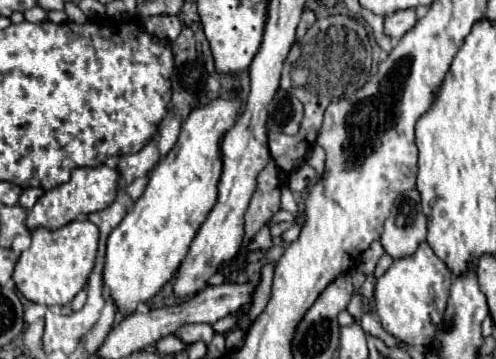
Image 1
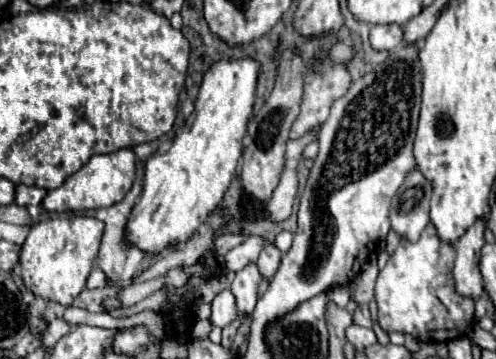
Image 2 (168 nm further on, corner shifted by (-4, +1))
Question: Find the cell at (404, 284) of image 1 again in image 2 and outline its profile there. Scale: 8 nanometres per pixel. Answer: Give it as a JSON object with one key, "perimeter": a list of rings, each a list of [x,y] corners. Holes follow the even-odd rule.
{"perimeter":[[[428,225],[416,243],[400,239],[398,249],[388,259],[376,279],[378,323],[388,333],[410,333],[418,341],[446,341],[468,335],[474,323],[475,302],[459,295],[452,278],[454,247],[444,245],[434,225]]]}

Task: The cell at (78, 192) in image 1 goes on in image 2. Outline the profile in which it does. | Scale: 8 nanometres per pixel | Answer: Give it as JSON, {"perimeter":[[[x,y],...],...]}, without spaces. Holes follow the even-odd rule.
{"perimeter":[[[120,149],[108,155],[92,155],[88,163],[82,165],[80,171],[70,175],[58,189],[48,191],[48,195],[44,197],[42,209],[48,213],[64,213],[64,211],[100,209],[100,207],[110,207],[112,203],[118,203],[132,187],[134,163],[136,163],[136,155],[132,153],[132,149]]]}

